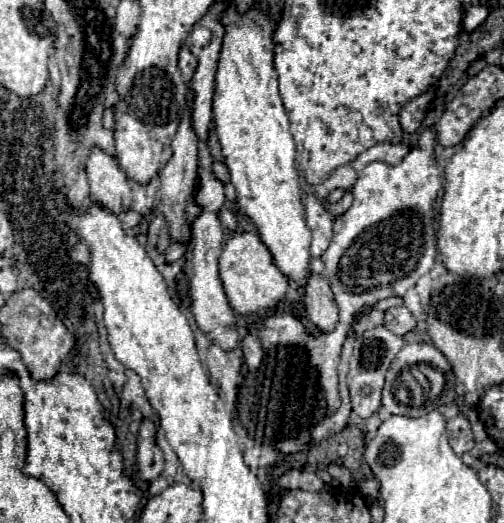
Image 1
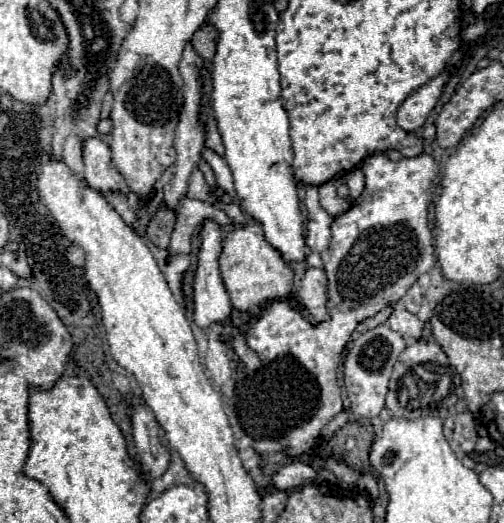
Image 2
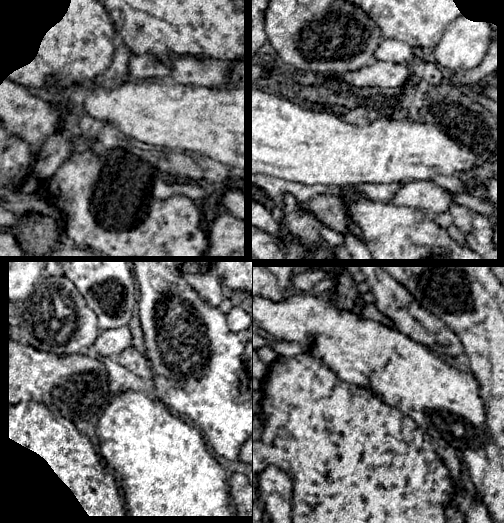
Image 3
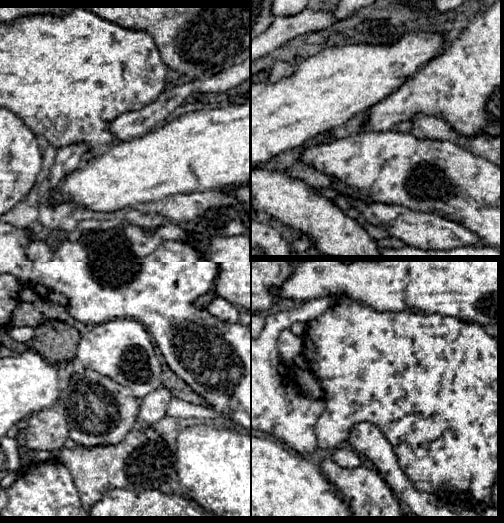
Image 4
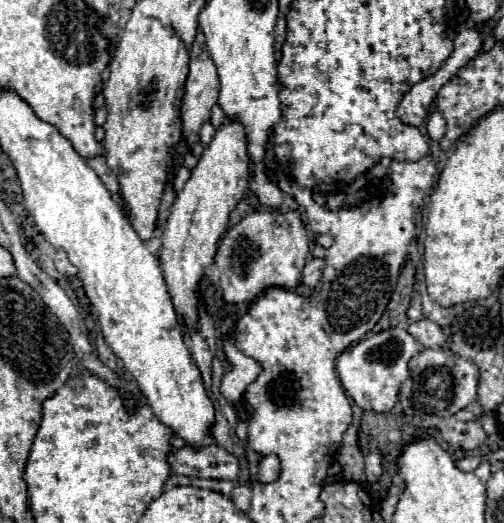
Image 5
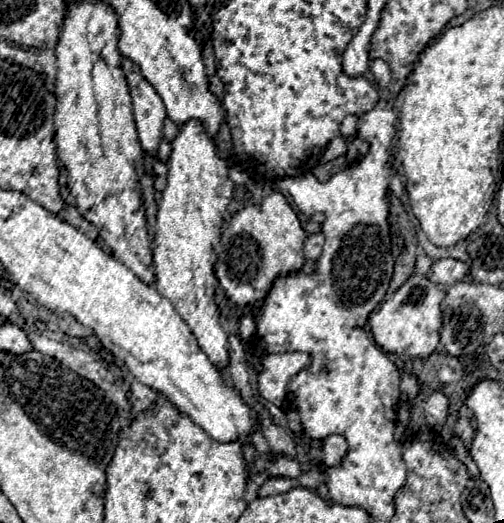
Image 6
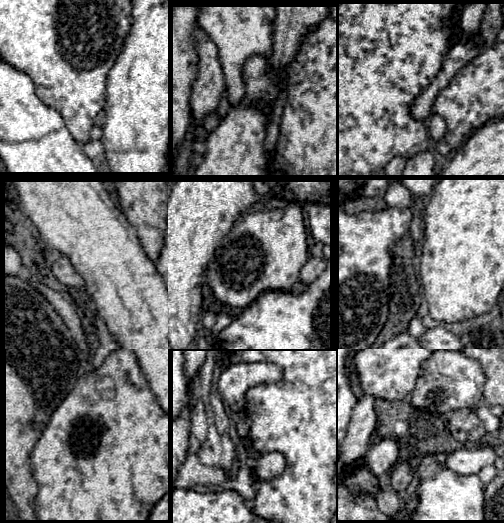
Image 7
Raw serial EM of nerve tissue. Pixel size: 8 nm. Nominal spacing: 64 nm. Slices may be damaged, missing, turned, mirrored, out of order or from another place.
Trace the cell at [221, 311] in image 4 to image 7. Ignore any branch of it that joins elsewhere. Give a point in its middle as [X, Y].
[313, 269]

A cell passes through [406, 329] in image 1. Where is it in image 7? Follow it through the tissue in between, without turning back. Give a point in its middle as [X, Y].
[441, 343]

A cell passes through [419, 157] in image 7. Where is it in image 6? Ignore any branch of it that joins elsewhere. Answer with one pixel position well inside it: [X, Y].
[351, 388]

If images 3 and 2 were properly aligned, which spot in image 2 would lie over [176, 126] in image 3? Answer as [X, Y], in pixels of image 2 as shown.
[190, 394]

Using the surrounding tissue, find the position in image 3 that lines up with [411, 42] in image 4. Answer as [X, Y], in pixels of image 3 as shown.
[487, 146]

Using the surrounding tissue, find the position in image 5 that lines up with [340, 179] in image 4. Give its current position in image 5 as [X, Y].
[162, 184]

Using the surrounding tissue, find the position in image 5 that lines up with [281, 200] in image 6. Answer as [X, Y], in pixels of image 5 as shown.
[300, 213]

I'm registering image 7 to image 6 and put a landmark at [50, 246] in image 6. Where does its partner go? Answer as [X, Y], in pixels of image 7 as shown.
[70, 187]

